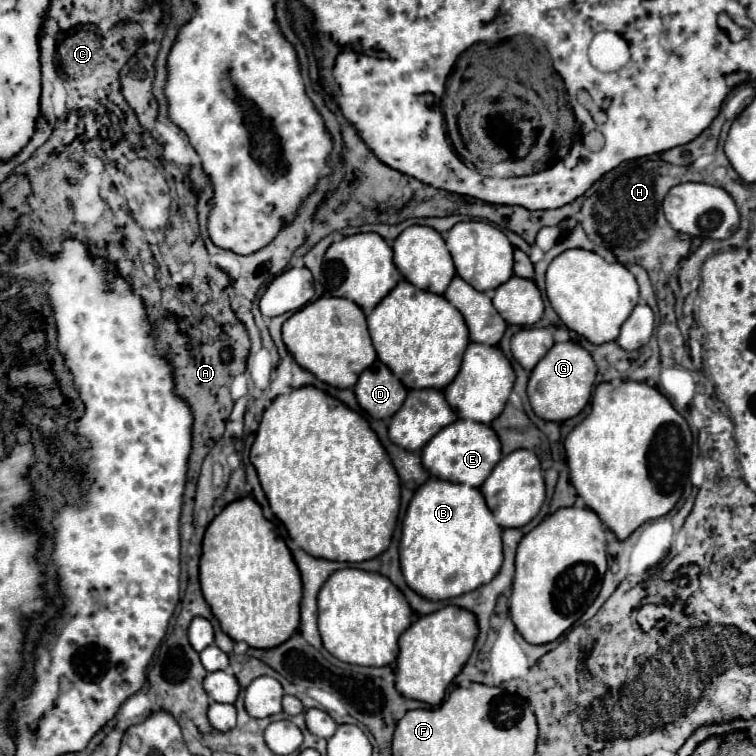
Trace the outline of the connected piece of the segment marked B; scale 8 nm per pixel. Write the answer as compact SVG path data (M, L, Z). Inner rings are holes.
M427 479L415 491L401 529L401 571L407 585L425 599L441 601L489 583L501 563L501 533L481 491L465 483Z

